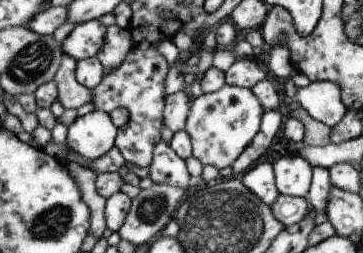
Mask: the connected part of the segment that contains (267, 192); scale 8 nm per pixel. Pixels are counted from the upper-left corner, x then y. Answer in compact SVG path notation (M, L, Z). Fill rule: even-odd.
M259 162L255 166L244 171L242 184L254 193L260 201L270 206L279 195L275 187L275 180L270 163Z

